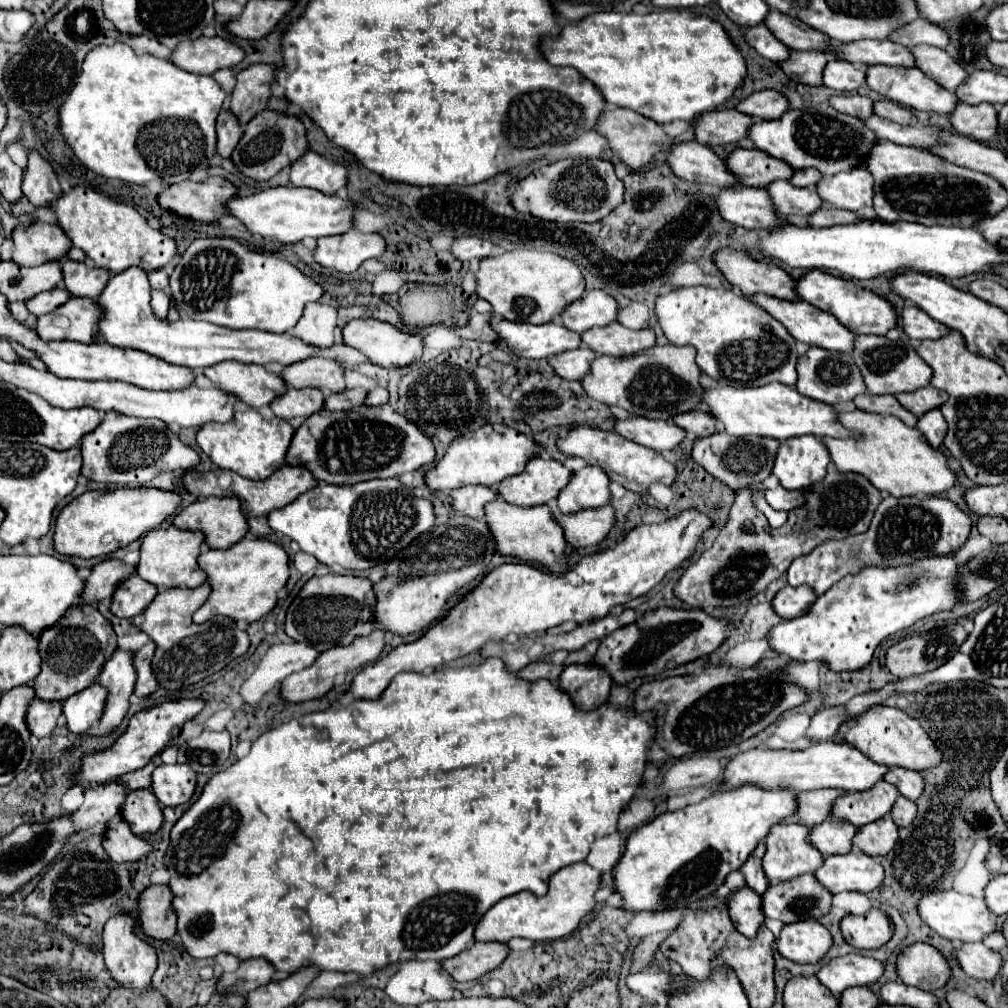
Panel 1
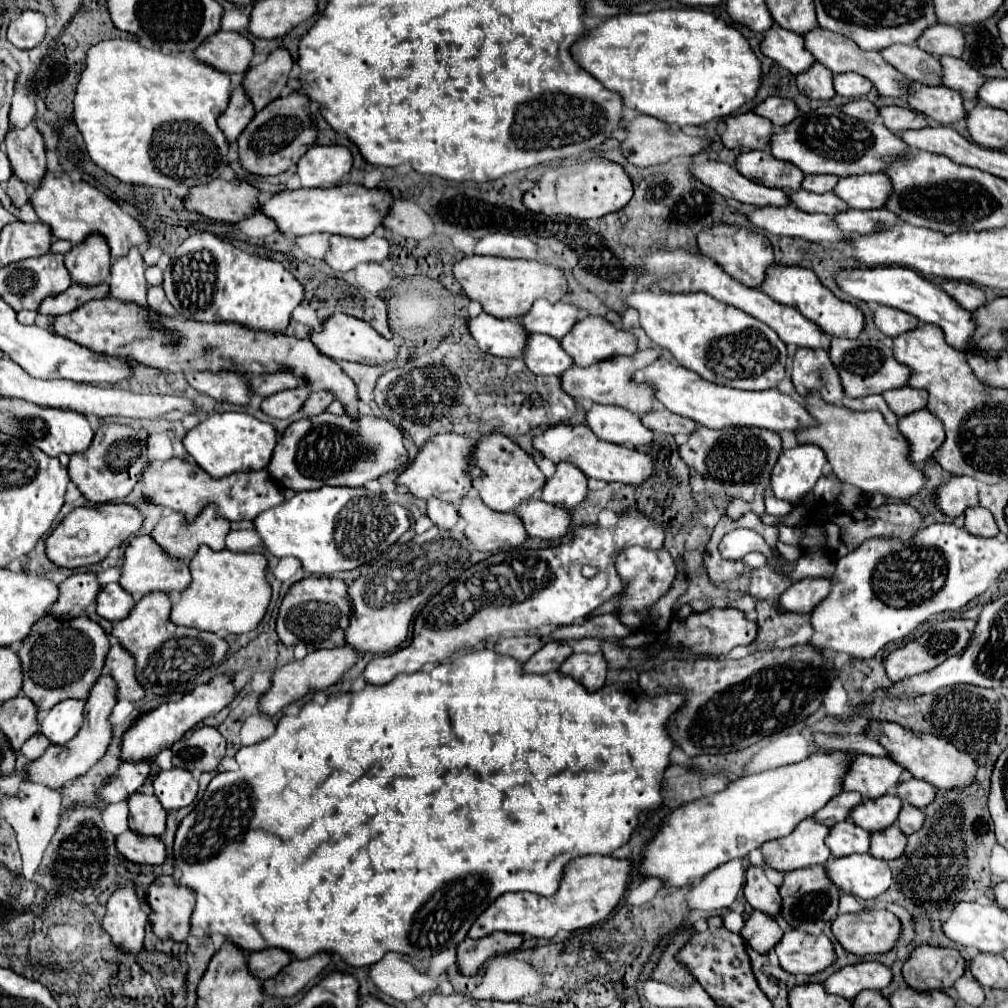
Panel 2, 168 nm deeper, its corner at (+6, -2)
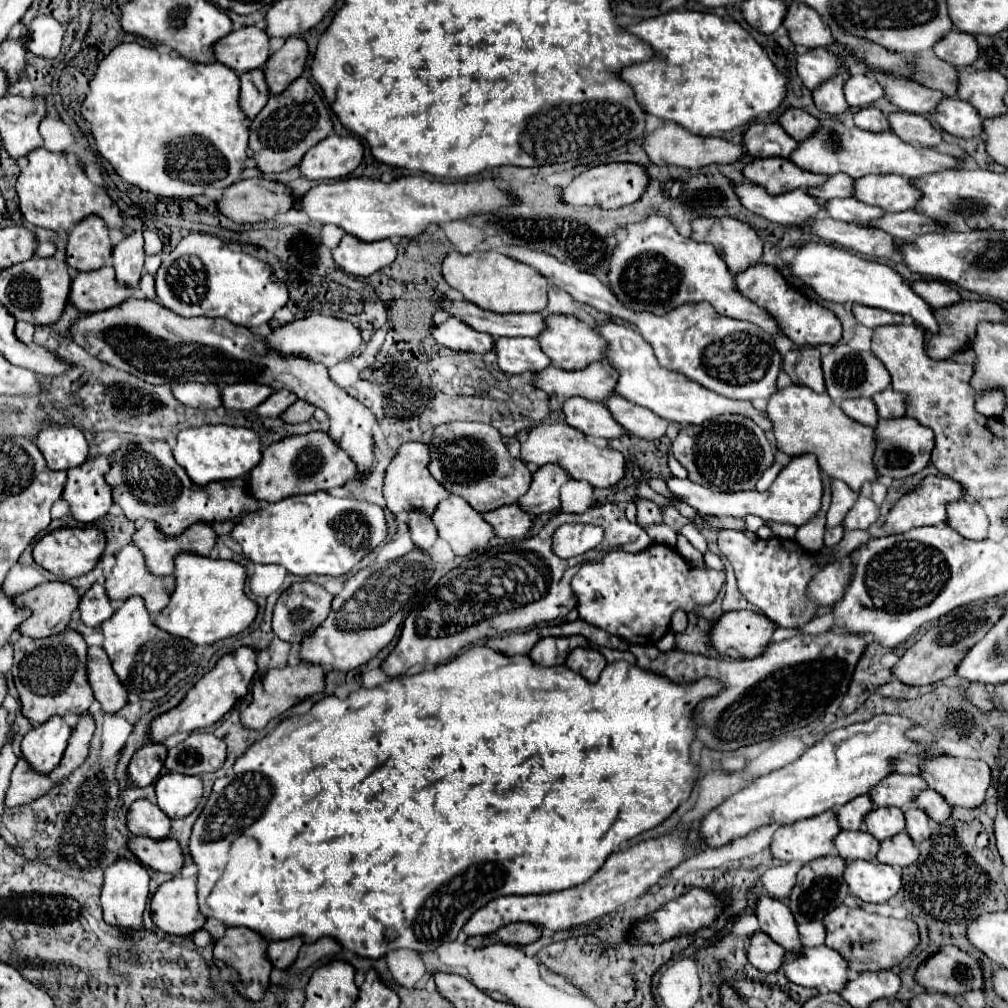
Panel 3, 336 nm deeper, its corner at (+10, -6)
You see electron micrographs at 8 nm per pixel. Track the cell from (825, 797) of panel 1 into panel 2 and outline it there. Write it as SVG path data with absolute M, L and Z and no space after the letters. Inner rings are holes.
M840 792L838 796L834 796L830 802L826 802L824 808L820 808L812 818L816 822L822 822L824 826L834 826L840 820L846 820L850 814L850 808L856 806L862 800L862 796L858 792Z

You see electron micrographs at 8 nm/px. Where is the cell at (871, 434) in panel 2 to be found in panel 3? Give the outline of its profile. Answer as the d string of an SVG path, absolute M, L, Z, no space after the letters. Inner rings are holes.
M790 384L770 396L766 416L772 422L776 448L790 458L814 454L822 472L846 482L856 492L860 492L864 482L878 476L872 462L874 428L848 418L826 392L816 394L806 386Z

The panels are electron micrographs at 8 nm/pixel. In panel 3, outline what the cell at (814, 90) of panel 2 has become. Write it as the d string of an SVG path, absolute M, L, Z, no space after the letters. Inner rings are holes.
M836 76L826 80L820 88L816 88L812 92L816 108L834 116L844 114L848 110L848 102L844 98L844 82L846 80L842 80L842 76Z

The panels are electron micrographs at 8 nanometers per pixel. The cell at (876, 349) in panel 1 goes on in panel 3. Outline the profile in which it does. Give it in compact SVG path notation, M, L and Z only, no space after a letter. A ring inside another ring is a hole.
M836 344L830 354L822 358L824 368L824 380L826 380L826 392L832 400L844 400L844 398L872 398L874 394L886 390L892 382L888 370L882 366L882 362L874 354L866 354L860 350L850 348L848 344Z

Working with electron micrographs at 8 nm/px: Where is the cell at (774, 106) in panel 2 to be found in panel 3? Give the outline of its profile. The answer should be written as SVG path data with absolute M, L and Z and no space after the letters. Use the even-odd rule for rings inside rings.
M790 108L786 110L782 116L780 116L780 126L798 142L810 138L810 134L814 134L814 130L818 130L820 126L820 120L810 116L808 112L804 110L796 110L796 108Z

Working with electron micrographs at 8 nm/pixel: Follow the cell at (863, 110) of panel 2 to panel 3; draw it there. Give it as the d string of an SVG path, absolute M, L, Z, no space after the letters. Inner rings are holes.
M862 108L856 116L854 116L854 124L862 130L870 130L870 132L886 132L890 130L888 118L878 110L878 108Z

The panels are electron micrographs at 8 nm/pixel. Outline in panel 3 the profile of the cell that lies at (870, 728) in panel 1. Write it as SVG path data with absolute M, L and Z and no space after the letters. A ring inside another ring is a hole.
M924 756L922 778L928 782L932 790L940 792L950 806L962 806L962 808L982 806L986 800L986 790L992 784L990 766L986 762L956 758L956 756Z

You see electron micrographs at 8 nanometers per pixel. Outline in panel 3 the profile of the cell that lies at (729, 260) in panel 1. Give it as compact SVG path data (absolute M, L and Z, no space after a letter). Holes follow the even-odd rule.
M696 218L692 222L692 236L696 242L710 242L726 262L732 274L738 274L750 266L754 266L762 256L762 240L748 224L734 218Z

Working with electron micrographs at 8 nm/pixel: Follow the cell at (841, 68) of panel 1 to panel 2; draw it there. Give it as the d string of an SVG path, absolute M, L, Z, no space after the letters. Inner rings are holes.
M846 72L846 74L834 76L834 90L840 96L848 96L848 98L864 96L870 92L870 88L872 88L872 82L856 72Z

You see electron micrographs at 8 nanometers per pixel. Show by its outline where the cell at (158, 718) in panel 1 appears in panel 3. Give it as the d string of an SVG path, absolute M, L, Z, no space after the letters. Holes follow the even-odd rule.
M242 646L236 652L222 656L216 662L216 666L194 684L194 688L186 694L186 698L176 708L172 708L170 712L152 720L152 740L164 742L174 732L194 732L198 728L216 724L226 712L230 712L238 704L238 700L242 700L246 696L250 680L256 670L258 670L258 666L256 666L254 648Z

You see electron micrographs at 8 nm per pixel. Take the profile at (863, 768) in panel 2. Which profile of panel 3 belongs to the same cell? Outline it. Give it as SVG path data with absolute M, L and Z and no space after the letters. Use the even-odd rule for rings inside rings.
M890 774L886 776L874 790L870 790L872 802L876 806L906 806L914 802L914 798L926 790L928 784L922 776L908 774Z

